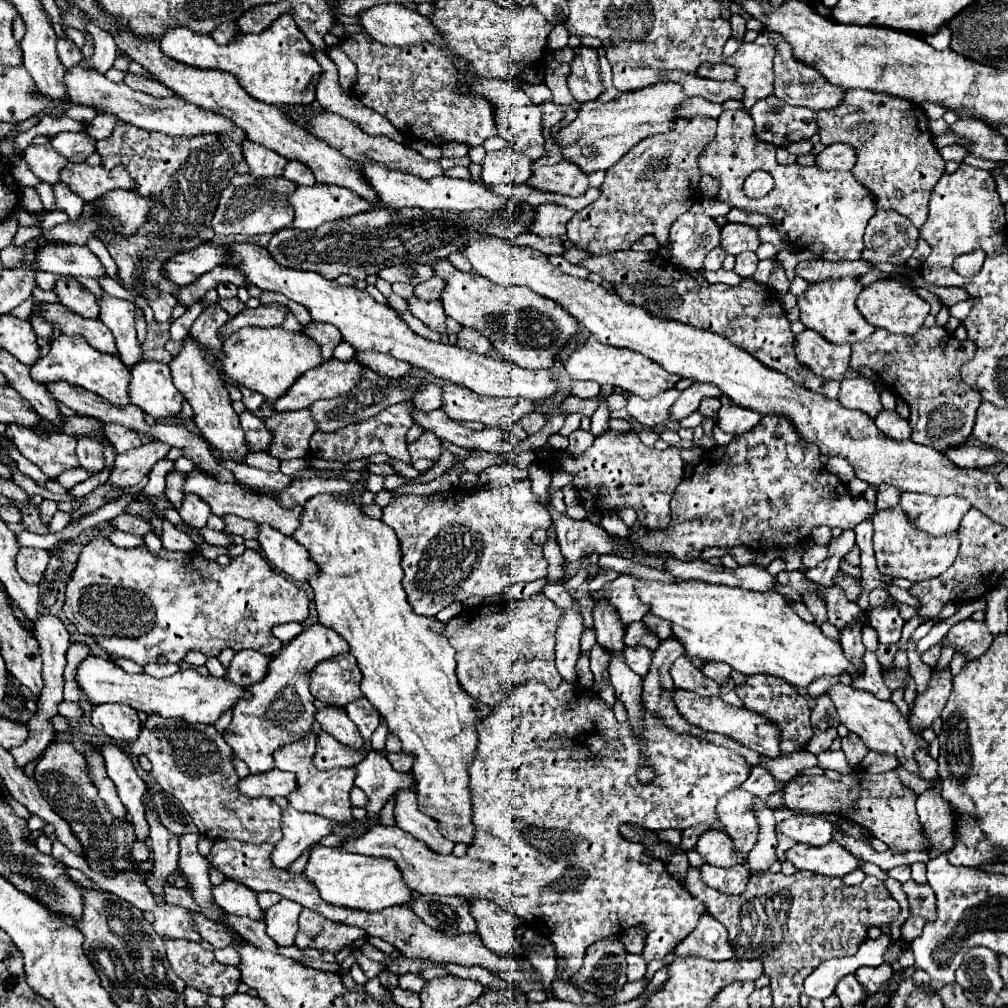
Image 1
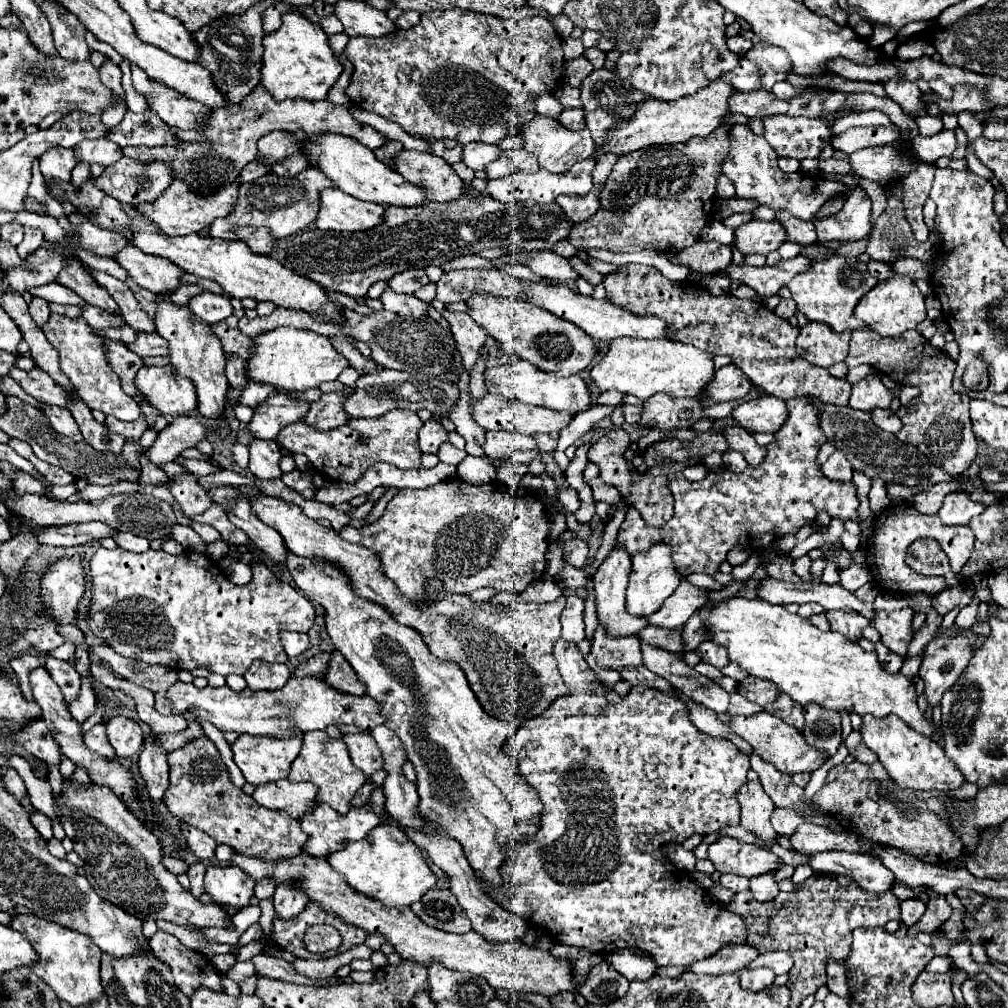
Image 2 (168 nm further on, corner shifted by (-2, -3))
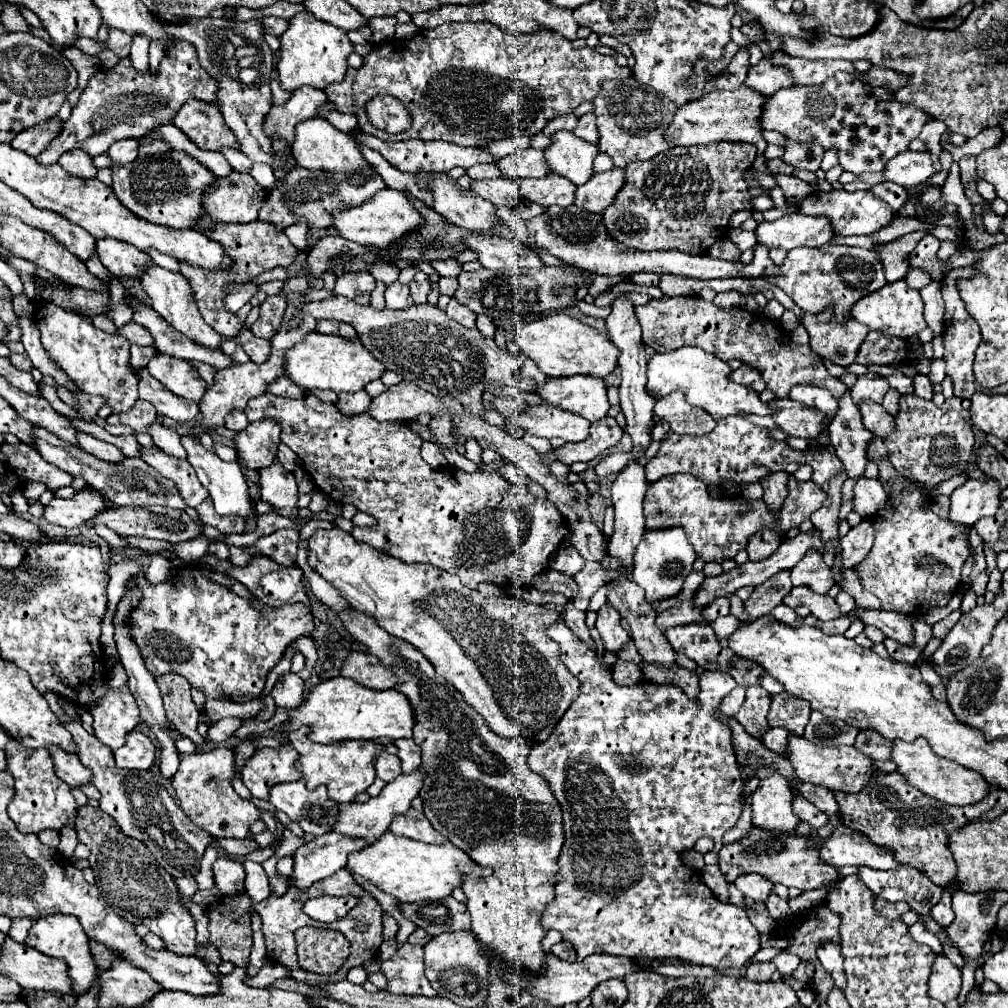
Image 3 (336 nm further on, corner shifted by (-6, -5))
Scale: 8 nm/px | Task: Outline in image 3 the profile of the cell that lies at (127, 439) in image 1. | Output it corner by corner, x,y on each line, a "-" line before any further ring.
138,400
128,414
112,414
108,418
108,424
124,424
130,426
136,432
146,432
146,428
156,420
156,408
150,402

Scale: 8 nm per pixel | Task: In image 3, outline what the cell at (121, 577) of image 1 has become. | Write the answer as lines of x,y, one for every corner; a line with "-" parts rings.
136,556
136,560
142,562
142,572
136,574
130,582
134,582
136,586
140,586
140,590
142,590
142,602
140,602
140,606
138,606
136,610
132,610
132,614
130,614
130,632
132,632
132,638
134,638
134,642
138,644
138,648
140,648
140,652
142,652
144,664
148,666
148,670
150,670
154,676
164,676
164,674
170,674
170,672
184,676
184,678
190,682
192,688
204,690
204,696
206,696
206,698
216,698
216,700
226,700
226,702
234,702
236,698
244,698
244,700
254,700
254,698
258,698
258,696
262,694
262,690
264,690
264,682
266,682
268,672
280,662
286,646
288,646
290,642
294,642
296,638
300,638
300,636
304,636
304,634
310,634
310,632
314,630
314,620
312,620
312,614
310,614
310,608
304,606
304,604
292,604
292,606
286,604
286,606
280,606
280,608
274,610
274,608
270,608
270,606
266,606
266,604
262,604
262,602
258,602
258,600
248,602
248,600
236,596
234,592
230,592
228,588
210,582
210,580
204,576
204,568
198,566
198,564
185,564
179,567
166,582
156,584
156,586
150,586
148,580
146,580
146,574
144,574
144,572
148,570
148,566
150,566
150,556

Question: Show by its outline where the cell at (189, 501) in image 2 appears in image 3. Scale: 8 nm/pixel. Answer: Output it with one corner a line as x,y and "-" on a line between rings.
138,446
138,450
140,450
140,458
146,464
150,464
162,476
174,480
174,484
178,486
178,490
188,506
196,508
198,504
202,504
208,498
208,492
202,488
200,480
196,478
196,472
192,470
192,466
186,460
170,456
166,452
162,452
158,446
152,446
152,448

